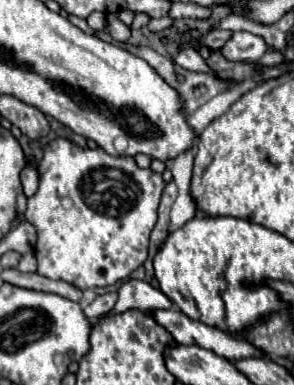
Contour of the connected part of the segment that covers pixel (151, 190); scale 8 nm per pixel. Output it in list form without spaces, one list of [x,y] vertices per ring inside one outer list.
[[[55,138],[53,142],[49,142],[45,148],[43,148],[43,158],[37,166],[37,172],[39,172],[39,188],[37,192],[29,198],[29,204],[27,204],[27,212],[25,212],[25,220],[29,224],[35,226],[37,230],[37,244],[35,244],[35,258],[37,258],[37,272],[45,278],[51,278],[51,280],[65,280],[69,284],[75,284],[77,288],[85,290],[85,288],[97,288],[97,286],[111,286],[115,284],[117,280],[125,280],[133,270],[137,270],[145,258],[147,258],[147,250],[149,250],[149,234],[157,222],[157,206],[159,206],[159,200],[161,200],[161,192],[165,188],[165,182],[161,178],[161,174],[153,172],[151,168],[139,168],[135,164],[135,158],[131,156],[111,156],[107,154],[103,148],[79,148],[77,144],[73,144],[71,140],[67,138]]]

